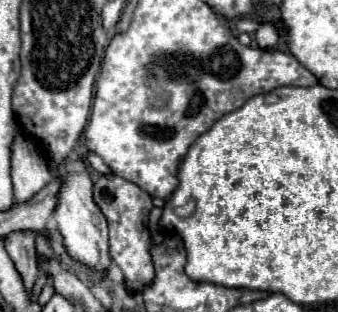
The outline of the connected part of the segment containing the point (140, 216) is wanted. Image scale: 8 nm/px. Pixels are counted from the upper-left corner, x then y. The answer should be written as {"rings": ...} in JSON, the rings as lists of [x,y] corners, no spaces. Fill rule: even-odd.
{"rings":[[[106,174],[94,182],[94,202],[102,210],[110,230],[110,256],[120,266],[128,290],[142,292],[154,280],[154,264],[150,256],[150,232],[148,232],[148,214],[152,210],[152,198],[140,190],[136,184],[116,176]]]}

